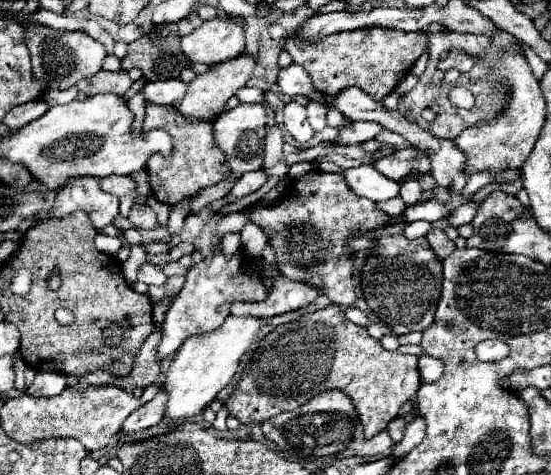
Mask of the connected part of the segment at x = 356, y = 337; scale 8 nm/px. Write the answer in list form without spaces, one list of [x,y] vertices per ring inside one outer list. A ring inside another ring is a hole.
[[[327,307],[315,313],[307,313],[291,323],[279,325],[273,331],[269,331],[261,341],[259,347],[253,351],[249,365],[245,367],[237,387],[233,389],[226,407],[233,417],[237,417],[241,423],[263,423],[283,411],[295,411],[303,403],[307,403],[311,397],[327,391],[327,389],[339,389],[345,395],[351,397],[353,407],[361,419],[365,439],[375,437],[377,433],[385,431],[389,421],[393,421],[403,407],[403,403],[411,401],[415,393],[421,387],[421,377],[417,369],[417,357],[415,355],[401,355],[399,351],[387,351],[381,347],[377,339],[373,339],[365,327],[359,327],[351,323],[341,307]],[[327,357],[333,357],[327,373]]]

